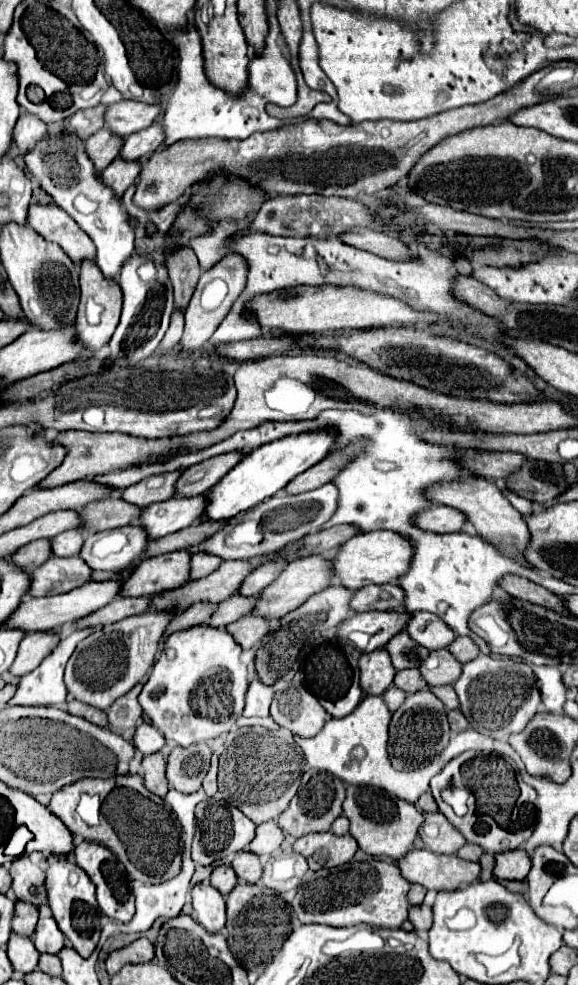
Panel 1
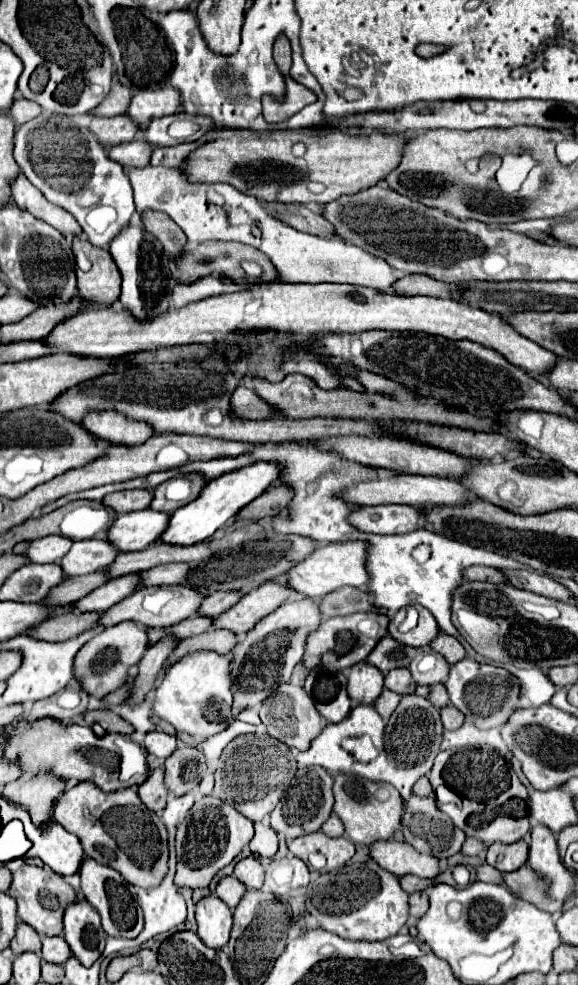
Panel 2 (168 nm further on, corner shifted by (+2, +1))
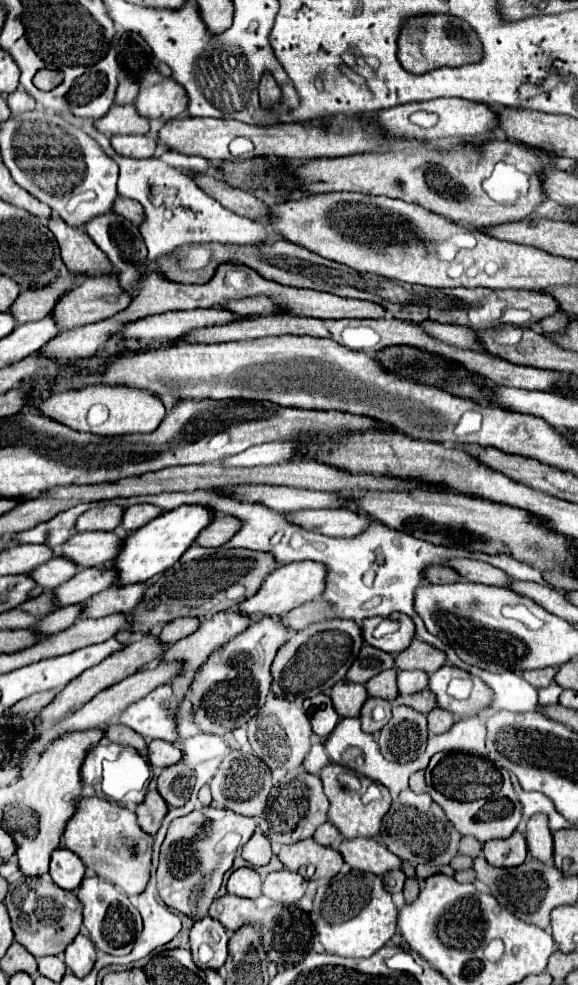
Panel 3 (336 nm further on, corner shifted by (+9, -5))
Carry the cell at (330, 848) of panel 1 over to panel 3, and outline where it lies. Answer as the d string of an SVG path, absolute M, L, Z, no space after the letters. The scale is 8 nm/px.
M313 838L281 846L277 856L283 862L283 866L291 872L313 868L315 878L333 878L343 866L343 858L337 850L325 848L317 844Z

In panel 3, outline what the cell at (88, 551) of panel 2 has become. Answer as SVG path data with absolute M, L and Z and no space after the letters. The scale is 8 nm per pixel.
M53 556L45 564L37 566L33 572L29 572L29 576L43 590L53 590L53 586L59 586L61 582L67 582L69 578L73 578L75 572L77 572L77 566L73 566L73 562L69 562L61 556Z

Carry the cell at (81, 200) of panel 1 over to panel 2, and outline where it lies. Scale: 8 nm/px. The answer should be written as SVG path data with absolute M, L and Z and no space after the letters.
M40 116L16 130L14 158L24 176L46 196L48 202L70 212L96 248L110 248L110 242L130 224L134 214L132 188L120 164L108 160L104 146L88 128L52 124Z

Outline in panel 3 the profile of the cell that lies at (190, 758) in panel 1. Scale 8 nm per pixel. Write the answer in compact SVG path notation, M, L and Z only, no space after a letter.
M183 762L167 766L157 778L157 792L169 806L183 806L195 786L195 774Z

